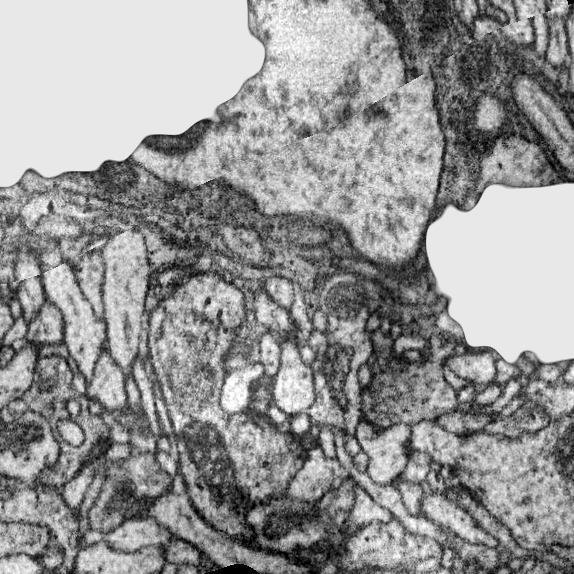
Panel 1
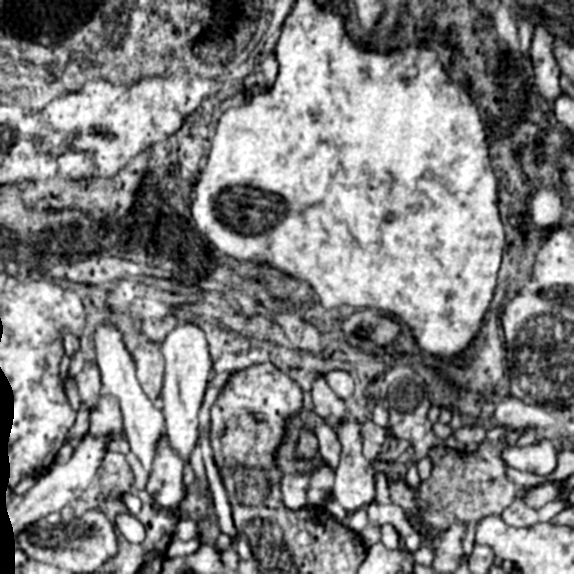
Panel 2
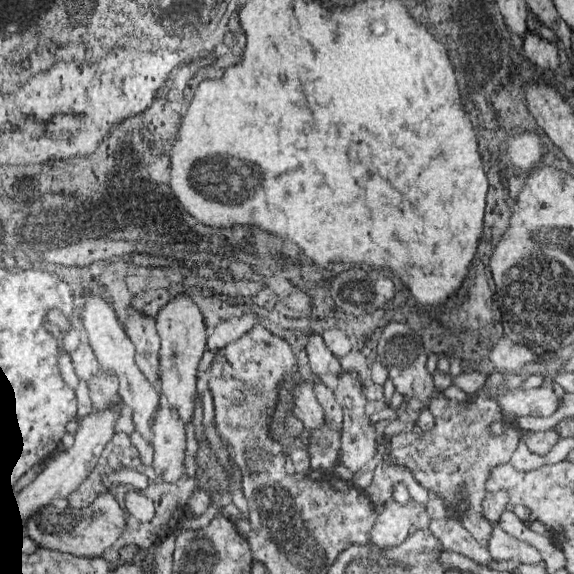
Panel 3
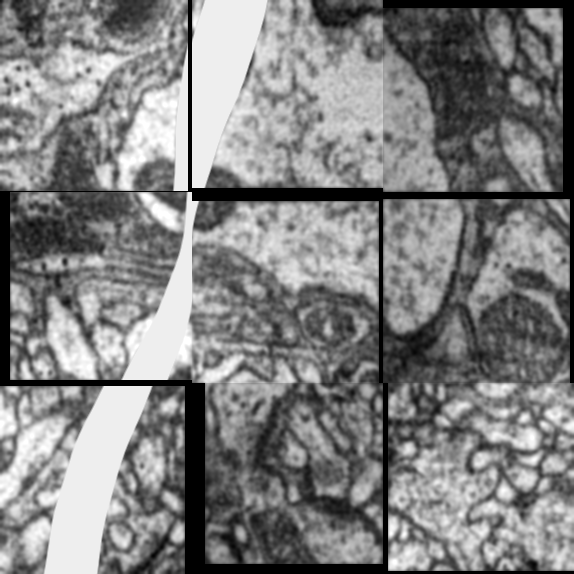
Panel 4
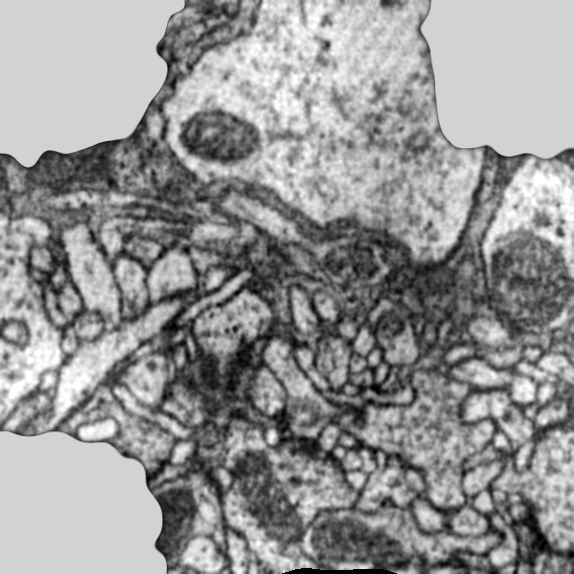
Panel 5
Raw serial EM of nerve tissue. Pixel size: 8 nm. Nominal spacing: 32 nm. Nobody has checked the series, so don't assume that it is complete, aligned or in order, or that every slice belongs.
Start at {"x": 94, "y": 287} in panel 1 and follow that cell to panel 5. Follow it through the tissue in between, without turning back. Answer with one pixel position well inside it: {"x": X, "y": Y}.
{"x": 132, "y": 278}

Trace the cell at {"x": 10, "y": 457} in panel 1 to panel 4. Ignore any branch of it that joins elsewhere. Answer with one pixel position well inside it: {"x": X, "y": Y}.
{"x": 13, "y": 550}

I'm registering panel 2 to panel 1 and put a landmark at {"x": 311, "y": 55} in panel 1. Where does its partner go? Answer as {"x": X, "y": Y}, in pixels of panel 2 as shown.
{"x": 395, "y": 139}

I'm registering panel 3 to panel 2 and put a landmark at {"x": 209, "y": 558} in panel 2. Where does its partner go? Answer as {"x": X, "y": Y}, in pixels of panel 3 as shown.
{"x": 222, "y": 530}

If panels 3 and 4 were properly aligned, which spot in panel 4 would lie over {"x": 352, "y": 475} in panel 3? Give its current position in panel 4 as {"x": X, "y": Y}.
{"x": 361, "y": 505}

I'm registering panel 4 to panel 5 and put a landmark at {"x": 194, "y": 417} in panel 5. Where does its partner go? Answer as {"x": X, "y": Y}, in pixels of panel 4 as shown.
{"x": 212, "y": 477}

